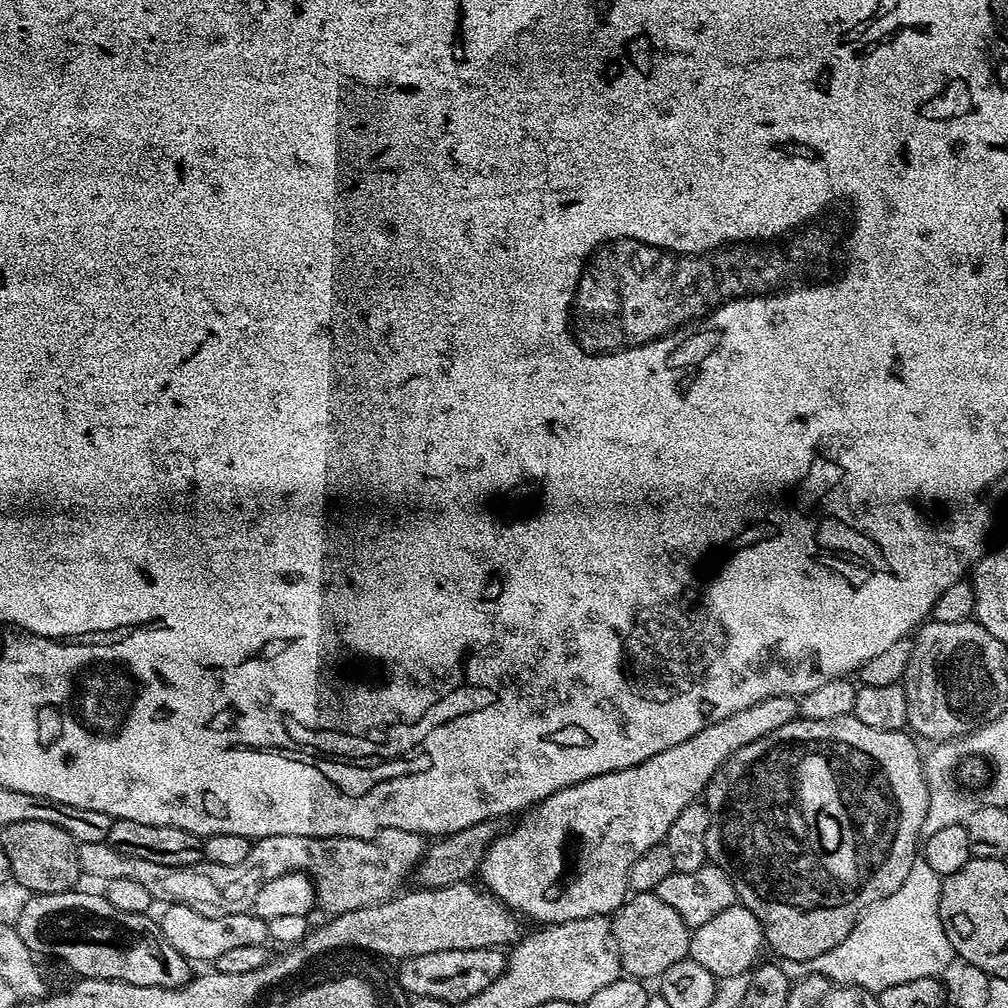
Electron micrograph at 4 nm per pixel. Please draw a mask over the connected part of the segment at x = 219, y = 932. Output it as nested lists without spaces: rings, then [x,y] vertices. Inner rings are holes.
[[[169,903],[165,912],[158,916],[158,923],[166,942],[178,950],[185,960],[208,960],[214,962],[218,954],[227,954],[231,948],[237,946],[267,945],[268,921],[258,918],[256,913],[249,910],[242,914],[226,914],[226,918],[206,918],[190,906],[178,903]]]

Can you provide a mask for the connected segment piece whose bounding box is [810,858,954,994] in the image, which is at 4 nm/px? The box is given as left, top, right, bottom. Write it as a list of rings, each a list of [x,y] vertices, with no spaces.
[[[918,858],[910,866],[906,882],[894,894],[861,912],[854,930],[846,934],[841,944],[810,962],[811,971],[872,994],[902,982],[914,982],[914,978],[939,977],[940,971],[954,960],[952,943],[940,921],[941,883],[938,873]]]

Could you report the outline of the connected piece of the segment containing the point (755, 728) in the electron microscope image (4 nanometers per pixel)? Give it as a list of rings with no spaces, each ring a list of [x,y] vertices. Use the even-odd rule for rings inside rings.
[[[767,696],[762,702],[758,702],[754,706],[746,706],[746,710],[738,710],[738,714],[730,714],[730,718],[722,718],[718,722],[714,722],[710,726],[706,726],[706,730],[698,730],[698,734],[694,734],[694,738],[690,738],[686,742],[682,742],[678,746],[670,746],[670,750],[662,750],[662,754],[654,754],[654,758],[646,758],[646,762],[638,762],[629,768],[622,770],[614,770],[610,774],[598,774],[589,780],[578,782],[574,786],[566,786],[562,790],[558,790],[554,794],[547,796],[545,800],[539,804],[532,805],[519,817],[520,820],[512,829],[501,831],[500,835],[492,841],[491,846],[486,850],[484,861],[478,869],[479,883],[483,885],[492,895],[497,896],[507,908],[519,914],[521,917],[529,916],[532,920],[540,920],[541,925],[565,924],[571,920],[578,918],[590,918],[591,916],[607,916],[611,917],[625,902],[629,895],[628,875],[630,874],[630,866],[634,866],[635,860],[642,854],[646,854],[646,850],[650,850],[650,846],[661,843],[664,835],[670,830],[674,818],[678,818],[678,814],[682,810],[686,810],[686,806],[690,806],[697,798],[705,795],[708,784],[712,781],[712,776],[716,773],[716,769],[721,768],[726,761],[734,755],[738,750],[742,750],[742,746],[746,746],[750,742],[754,742],[758,738],[770,735],[774,730],[778,730],[782,726],[786,726],[798,716],[798,704],[791,696]]]

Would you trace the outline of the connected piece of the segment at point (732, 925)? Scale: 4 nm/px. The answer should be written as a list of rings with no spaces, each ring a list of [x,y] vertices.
[[[737,902],[722,910],[722,914],[714,914],[710,922],[702,922],[702,926],[691,929],[688,956],[698,962],[698,966],[706,966],[712,976],[719,978],[748,972],[761,959],[760,951],[765,951],[765,948],[764,927],[749,908]]]

